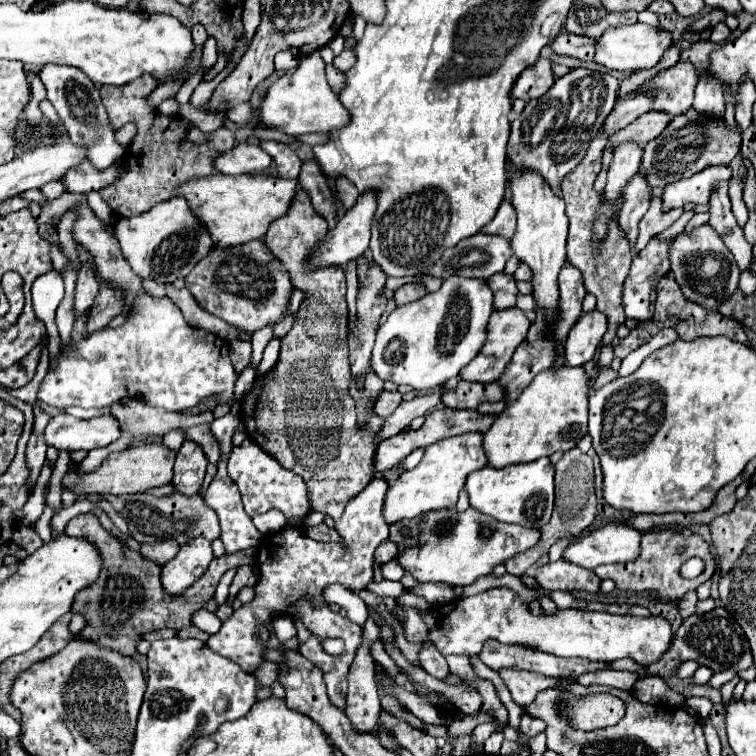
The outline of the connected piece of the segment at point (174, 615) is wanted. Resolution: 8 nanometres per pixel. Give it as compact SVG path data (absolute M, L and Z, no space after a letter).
M81 514L69 520L65 528L65 536L77 536L93 542L97 550L101 552L101 576L97 578L97 584L91 584L85 588L85 592L77 592L77 600L73 602L73 610L87 616L89 626L81 632L83 638L97 642L101 646L109 646L119 650L121 654L133 656L135 644L141 640L139 634L161 630L161 628L173 628L181 630L191 626L191 616L199 608L203 608L205 602L209 602L215 594L215 588L221 580L221 576L235 566L253 564L257 558L255 548L245 548L245 552L233 552L233 556L221 556L213 558L207 572L185 592L185 596L171 598L161 588L161 568L149 560L145 560L139 552L131 548L123 548L97 520L95 514Z

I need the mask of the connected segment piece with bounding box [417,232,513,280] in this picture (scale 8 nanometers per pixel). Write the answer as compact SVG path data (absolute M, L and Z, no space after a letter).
M477 234L477 236L469 236L465 240L461 240L461 244L457 244L455 248L449 248L443 252L443 256L437 260L437 264L433 264L433 268L427 268L425 272L417 274L417 276L433 276L433 278L449 278L453 274L457 276L473 276L479 280L487 280L493 274L499 274L505 268L505 262L513 256L511 252L511 244L509 240L501 238L501 236L487 236L487 234Z

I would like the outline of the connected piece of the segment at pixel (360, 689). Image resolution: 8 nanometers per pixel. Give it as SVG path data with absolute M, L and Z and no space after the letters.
M369 618L363 626L363 642L349 670L349 694L347 694L347 718L361 734L371 734L377 728L381 704L375 686L375 662L369 654L371 642L379 640L379 626Z

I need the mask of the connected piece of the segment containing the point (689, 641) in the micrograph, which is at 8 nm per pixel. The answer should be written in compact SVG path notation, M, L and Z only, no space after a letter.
M715 608L707 614L695 614L683 620L681 628L673 634L673 644L669 644L669 652L665 652L661 660L645 666L645 672L649 676L671 676L687 660L697 660L699 664L705 664L713 672L719 672L725 668L733 668L735 672L741 672L753 664L749 642L741 626L725 608Z

